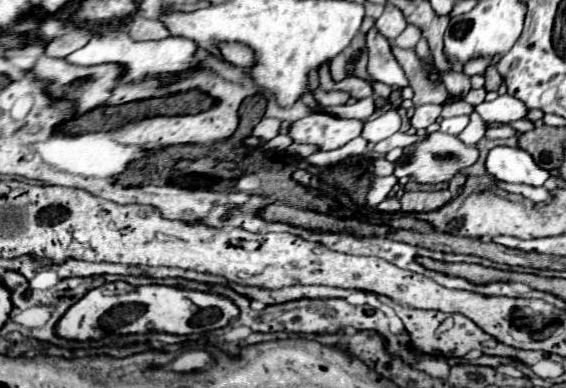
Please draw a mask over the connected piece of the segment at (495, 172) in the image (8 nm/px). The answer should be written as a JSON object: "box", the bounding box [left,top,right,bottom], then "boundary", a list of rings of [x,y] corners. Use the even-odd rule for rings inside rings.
{"box":[486,147,550,187],"boundary":[[[494,147],[488,153],[486,169],[492,177],[508,183],[526,183],[532,187],[540,187],[546,183],[550,173],[542,169],[530,153],[518,147]]]}

